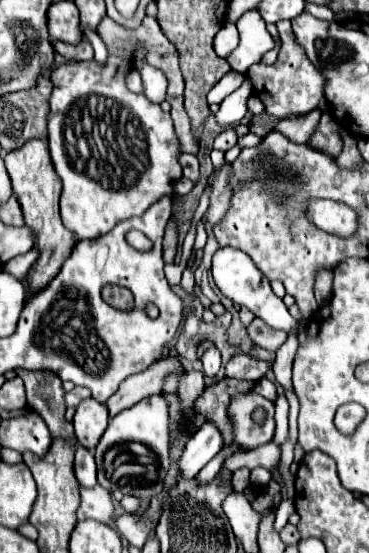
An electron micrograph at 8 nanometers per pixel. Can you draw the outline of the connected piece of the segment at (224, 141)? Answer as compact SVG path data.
M227 128L227 130L223 130L217 138L215 138L215 144L213 144L213 148L217 148L217 150L229 150L229 148L233 148L237 144L237 132L235 132L235 128Z

